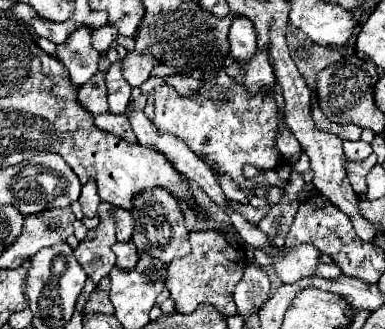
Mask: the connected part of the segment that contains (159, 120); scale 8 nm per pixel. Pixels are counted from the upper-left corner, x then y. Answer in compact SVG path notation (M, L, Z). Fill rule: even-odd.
M224 70L216 72L214 78L202 80L204 86L200 88L198 96L194 98L182 98L172 86L160 86L154 90L154 120L152 124L164 134L174 134L176 138L184 140L192 152L196 154L204 154L210 162L214 162L218 166L220 172L228 174L234 182L248 186L248 188L256 188L252 182L248 182L246 178L242 178L242 168L246 164L256 166L258 170L274 170L276 166L282 164L282 156L276 150L276 134L278 134L278 116L276 116L276 102L274 96L264 96L264 100L248 100L248 96L244 96L244 88L240 88L240 84L236 84L230 76L224 74Z

